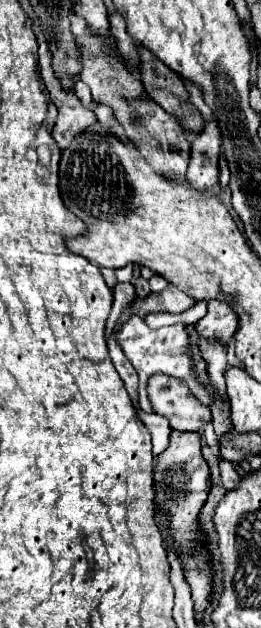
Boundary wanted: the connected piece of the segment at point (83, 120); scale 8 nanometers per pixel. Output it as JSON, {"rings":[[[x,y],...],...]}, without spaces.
{"rings":[[[34,19],[34,31],[36,31],[38,41],[40,41],[40,73],[42,73],[46,89],[48,89],[50,101],[58,109],[58,121],[56,121],[56,125],[52,129],[52,137],[58,143],[60,149],[66,149],[70,145],[72,137],[76,137],[86,127],[96,123],[96,115],[92,111],[84,109],[80,99],[72,91],[66,93],[66,91],[60,89],[60,81],[56,79],[56,75],[52,71],[52,61],[50,61],[48,45],[44,43],[42,33],[38,29],[38,19]]]}

